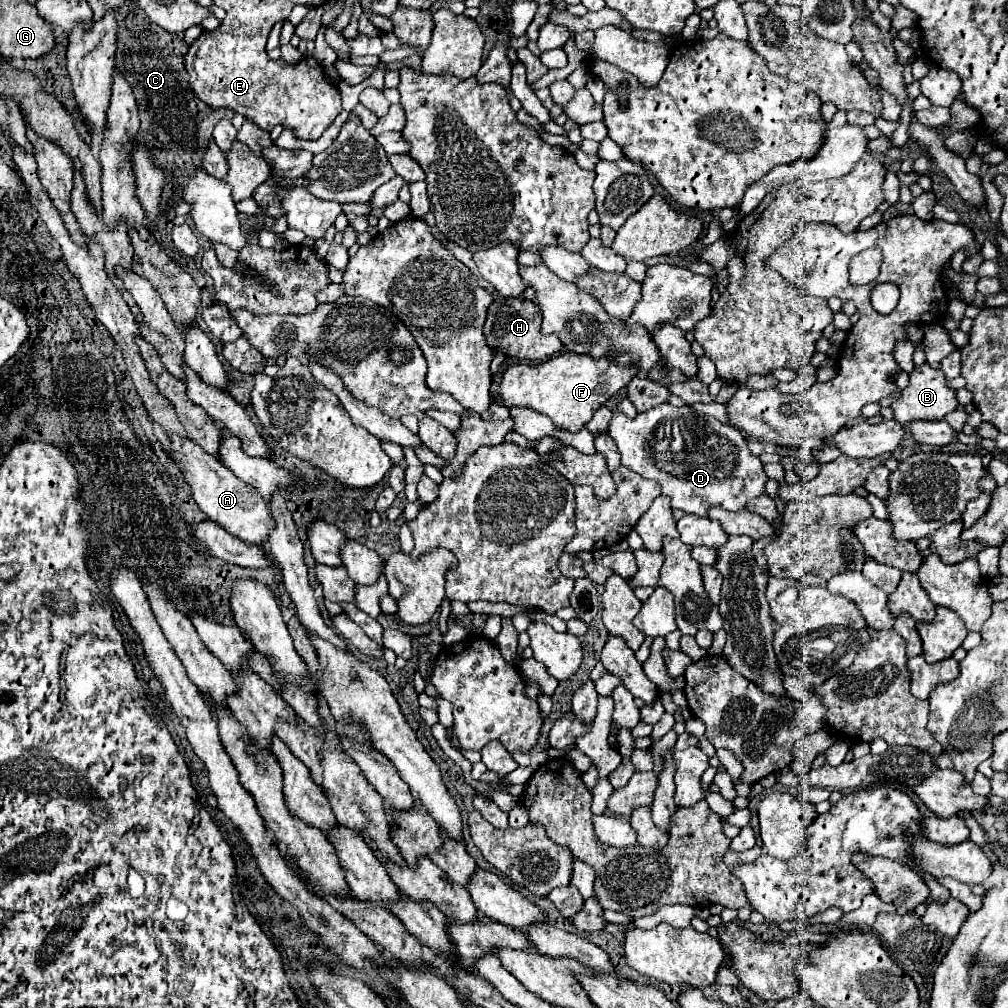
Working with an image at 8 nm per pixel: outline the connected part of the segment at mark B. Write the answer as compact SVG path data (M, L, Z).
M923 363L921 367L915 367L909 377L909 385L891 405L897 423L905 425L919 419L937 421L957 409L955 391L947 387L947 379L939 369Z

